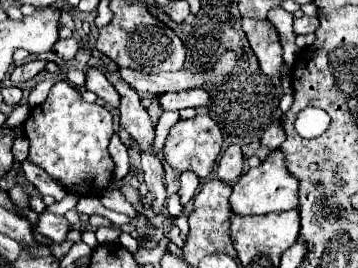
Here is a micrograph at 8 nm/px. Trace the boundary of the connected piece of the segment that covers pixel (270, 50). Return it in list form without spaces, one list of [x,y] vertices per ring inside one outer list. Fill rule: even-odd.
[[[242,18],[242,30],[250,42],[250,48],[254,50],[260,70],[266,76],[272,78],[286,78],[278,68],[282,66],[282,46],[278,40],[278,32],[268,20],[256,20],[256,18]]]

